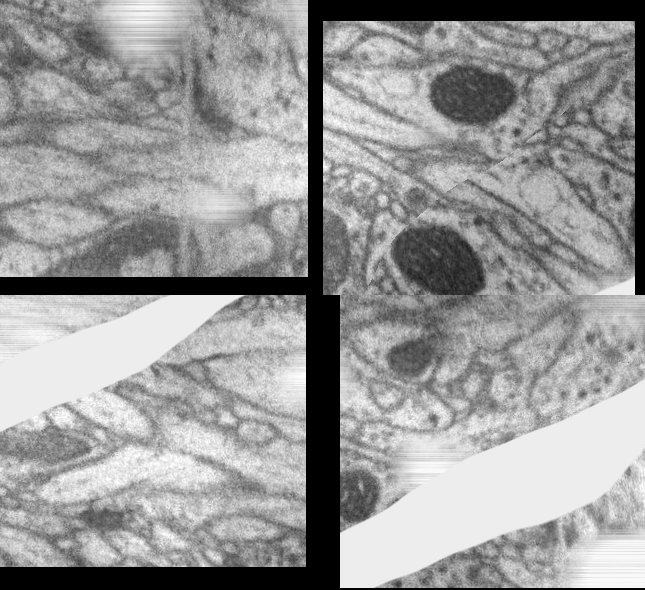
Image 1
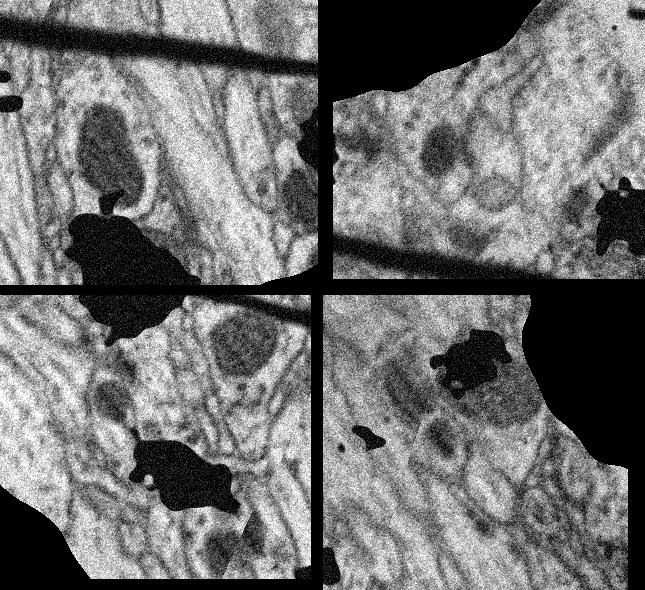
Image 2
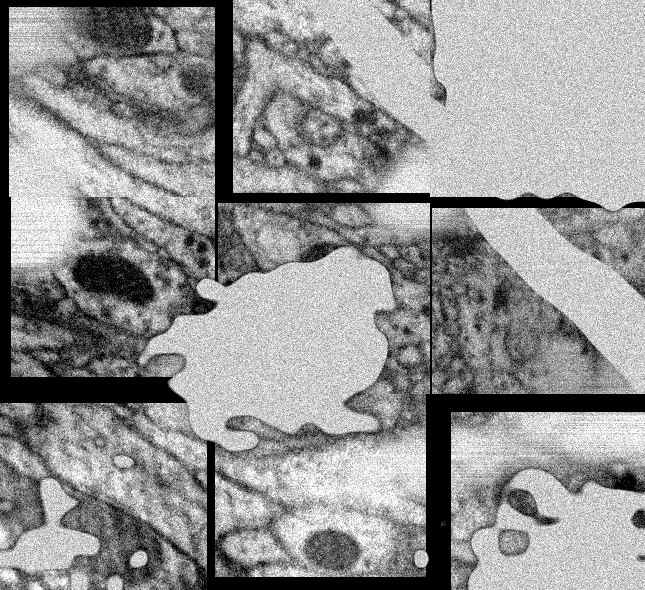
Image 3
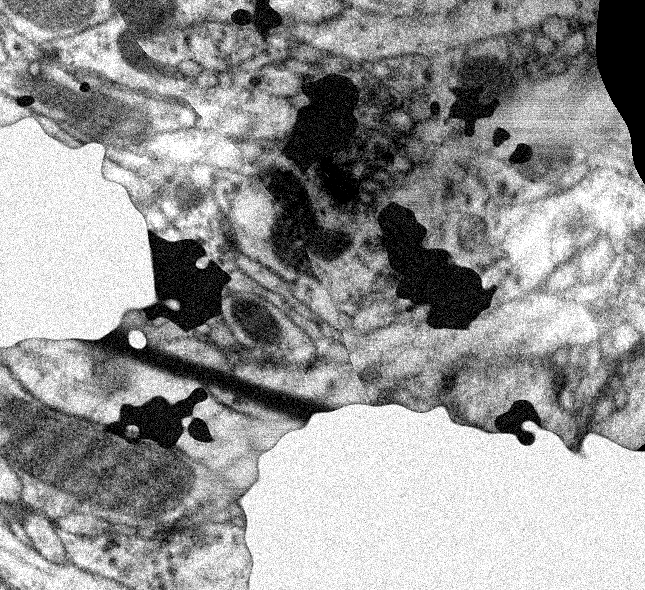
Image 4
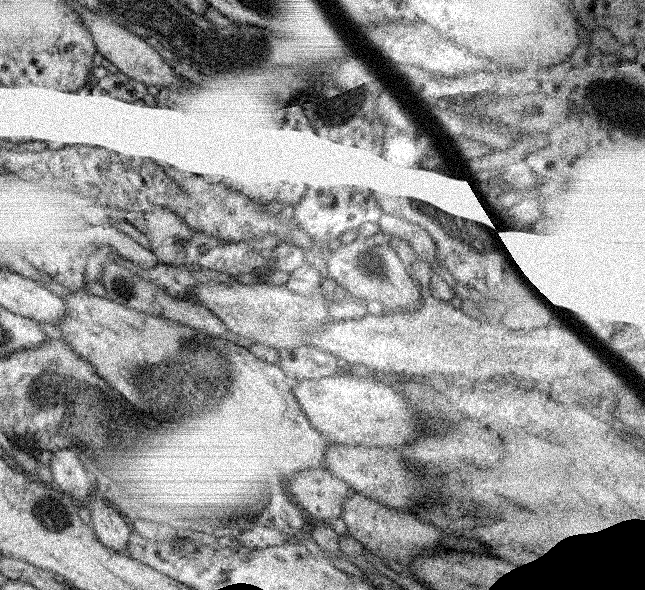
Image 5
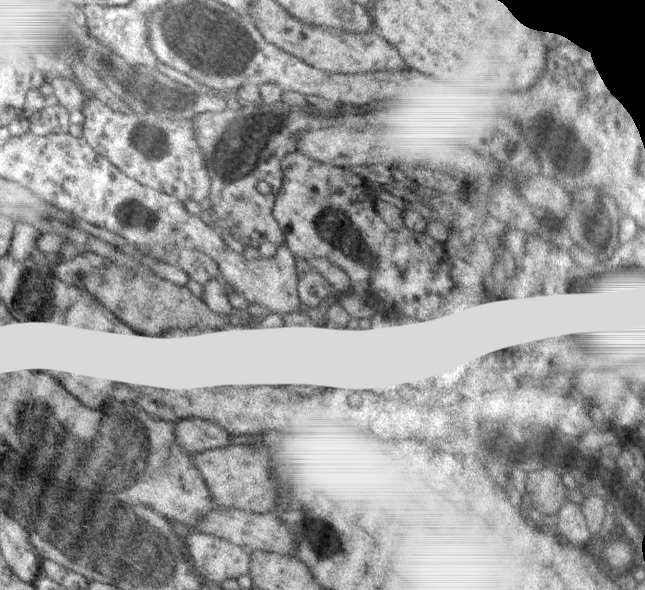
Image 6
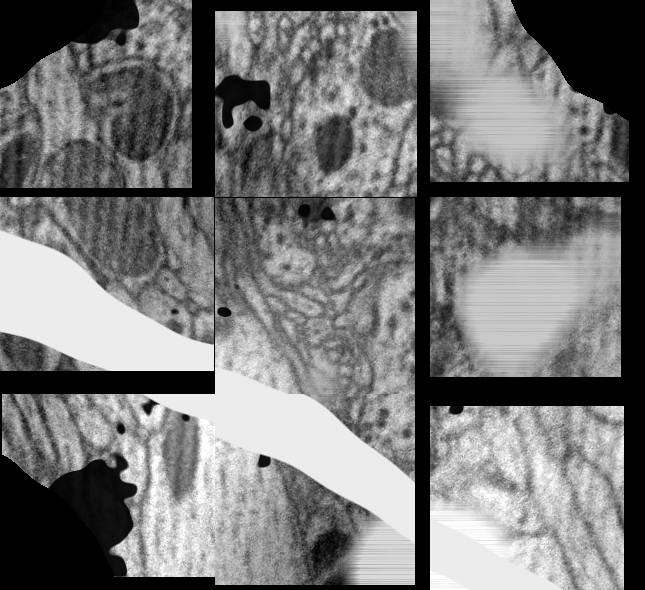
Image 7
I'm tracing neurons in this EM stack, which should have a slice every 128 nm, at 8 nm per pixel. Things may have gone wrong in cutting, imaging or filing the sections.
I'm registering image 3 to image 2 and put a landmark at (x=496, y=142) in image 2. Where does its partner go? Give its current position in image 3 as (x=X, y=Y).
(x=551, y=375)

